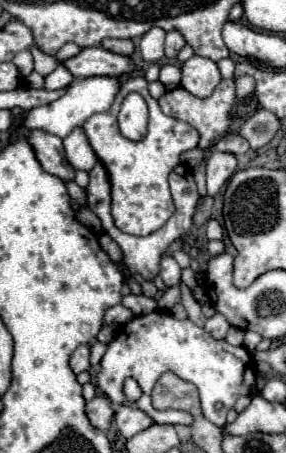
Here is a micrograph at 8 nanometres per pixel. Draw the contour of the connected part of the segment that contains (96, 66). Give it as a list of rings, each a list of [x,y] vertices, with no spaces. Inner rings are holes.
[[[87,47],[77,57],[65,61],[65,67],[73,73],[73,77],[121,77],[135,71],[135,63],[103,47]]]

